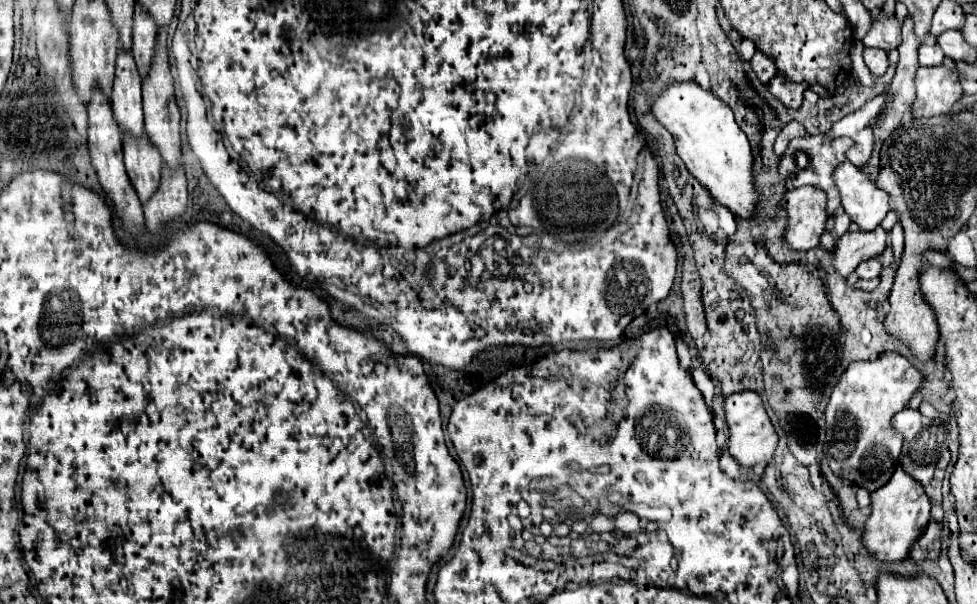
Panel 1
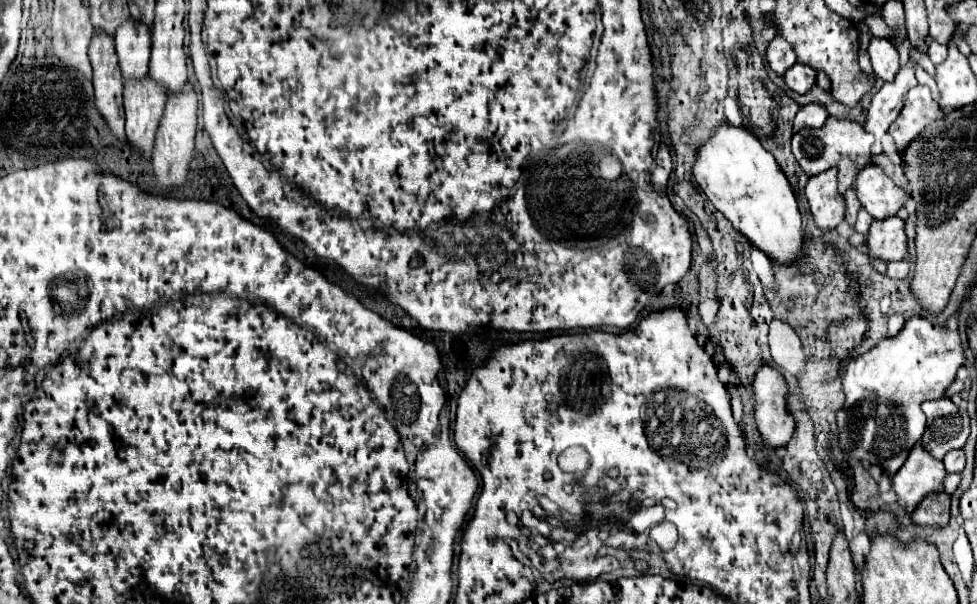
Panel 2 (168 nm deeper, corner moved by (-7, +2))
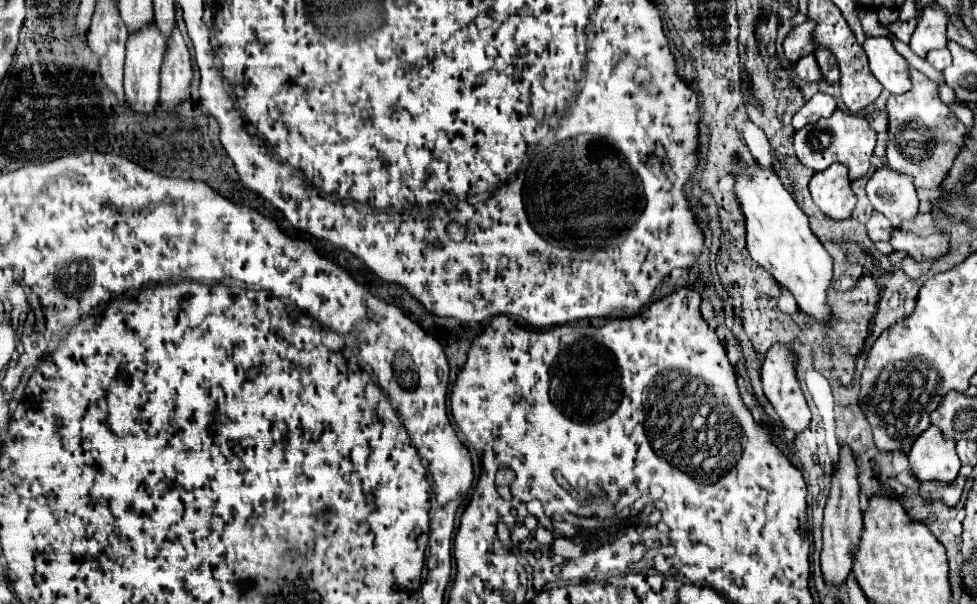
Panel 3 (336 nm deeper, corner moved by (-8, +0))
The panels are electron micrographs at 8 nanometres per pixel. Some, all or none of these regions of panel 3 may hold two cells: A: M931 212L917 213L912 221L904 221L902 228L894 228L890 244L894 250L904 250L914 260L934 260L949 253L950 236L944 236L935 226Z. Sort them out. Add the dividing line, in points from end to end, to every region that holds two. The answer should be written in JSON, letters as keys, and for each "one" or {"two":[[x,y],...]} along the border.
{"A":"one"}

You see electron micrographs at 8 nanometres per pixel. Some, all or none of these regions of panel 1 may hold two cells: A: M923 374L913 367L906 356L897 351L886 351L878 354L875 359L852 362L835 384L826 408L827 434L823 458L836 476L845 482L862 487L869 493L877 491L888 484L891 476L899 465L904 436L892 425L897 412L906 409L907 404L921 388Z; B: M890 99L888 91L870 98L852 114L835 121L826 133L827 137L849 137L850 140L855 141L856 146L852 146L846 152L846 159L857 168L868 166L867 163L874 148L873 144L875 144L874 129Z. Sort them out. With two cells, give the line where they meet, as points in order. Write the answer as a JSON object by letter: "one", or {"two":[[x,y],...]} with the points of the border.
{"A":"one","B":"one"}

